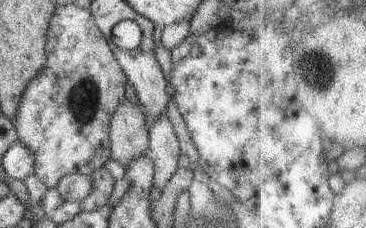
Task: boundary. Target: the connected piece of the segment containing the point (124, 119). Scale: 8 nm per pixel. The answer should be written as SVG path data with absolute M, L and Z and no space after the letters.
M122 99L110 115L110 159L123 167L147 152L149 127L140 108L138 104Z

